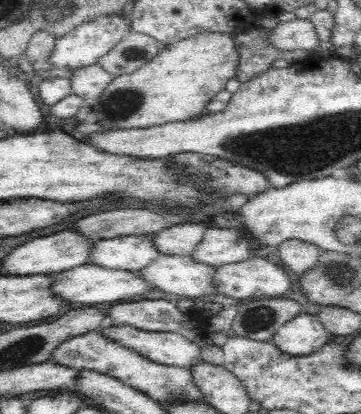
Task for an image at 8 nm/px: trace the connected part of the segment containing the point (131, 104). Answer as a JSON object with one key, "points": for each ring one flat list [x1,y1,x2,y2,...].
{"points":[[199,33,170,43,140,69,131,74,113,76,106,89,93,101,89,121,108,130,148,128,166,123,187,121,206,113,207,103,225,88,226,82,235,77,235,67,239,62,239,53,235,47,233,33]]}

